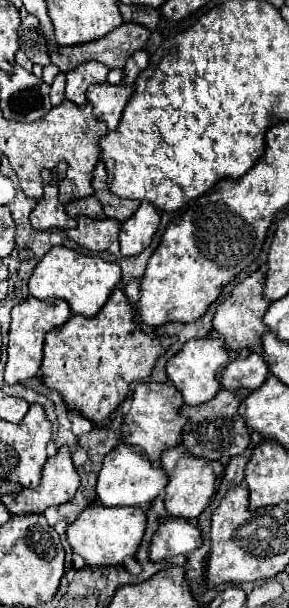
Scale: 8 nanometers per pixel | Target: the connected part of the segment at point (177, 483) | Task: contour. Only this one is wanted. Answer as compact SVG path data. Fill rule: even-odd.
M173 446L165 450L161 456L161 464L169 474L169 484L165 488L165 506L169 514L175 518L195 520L207 508L211 496L215 494L215 484L217 480L223 478L223 464L197 458L181 446Z

